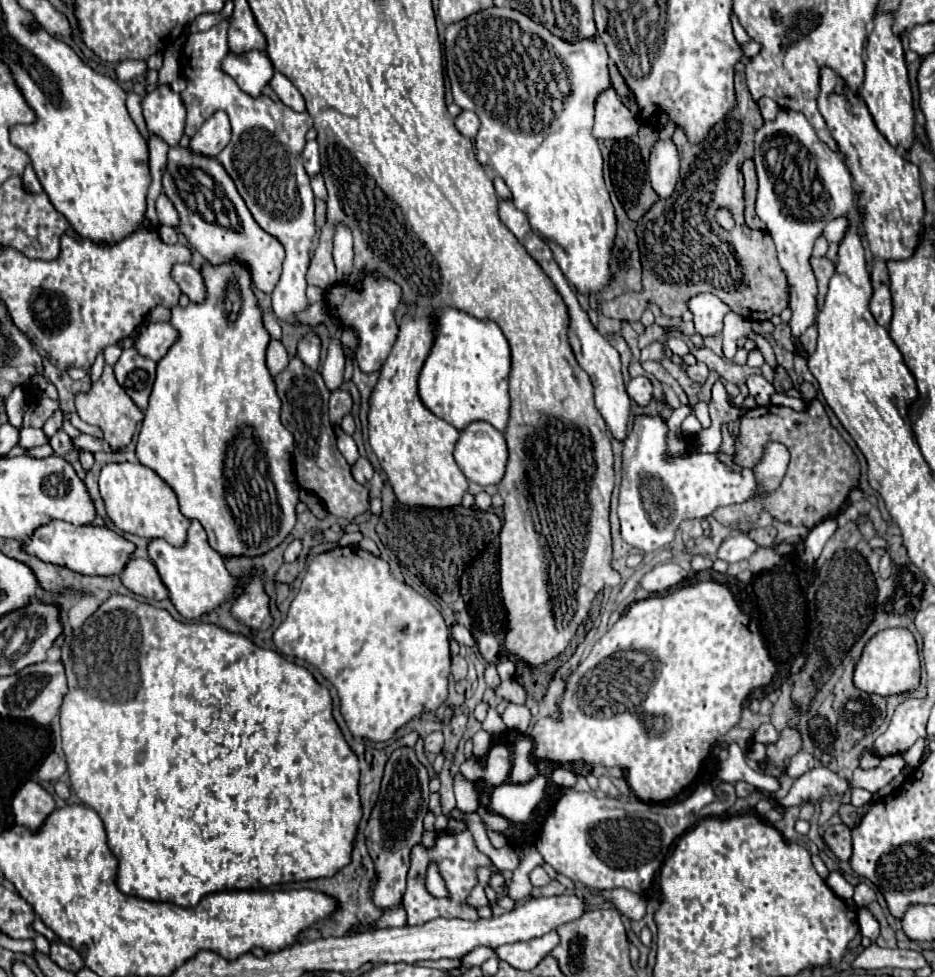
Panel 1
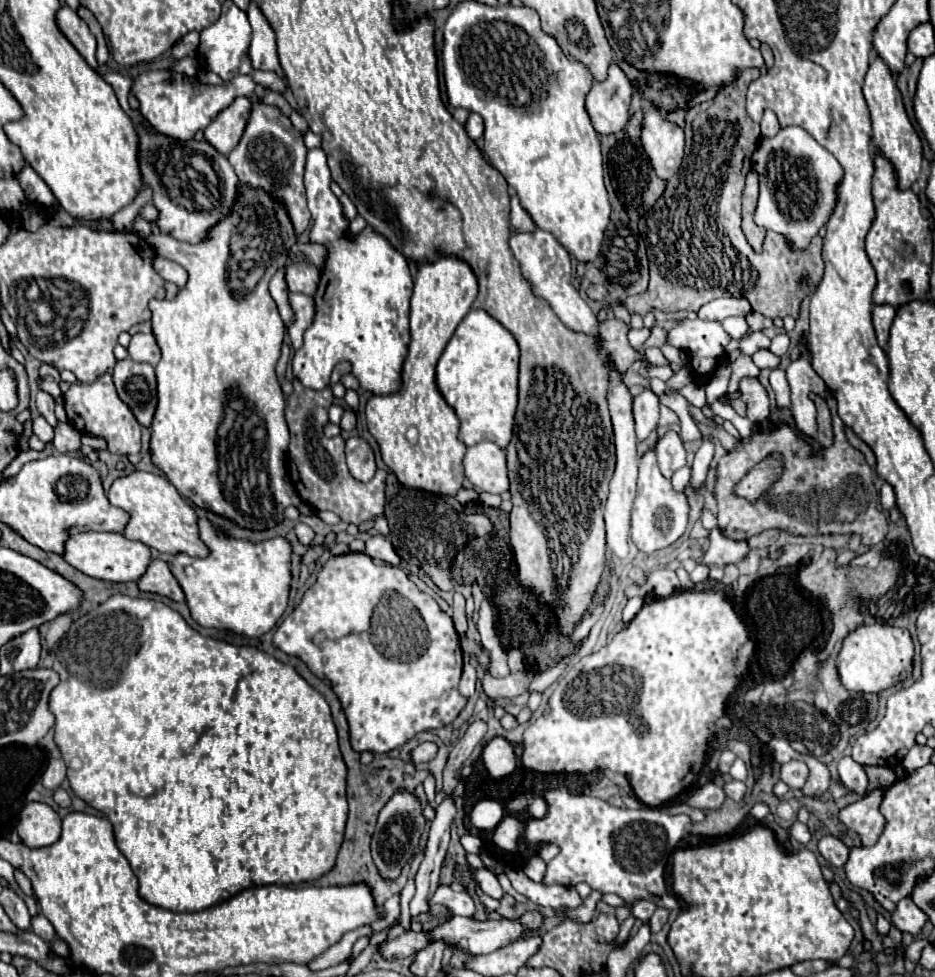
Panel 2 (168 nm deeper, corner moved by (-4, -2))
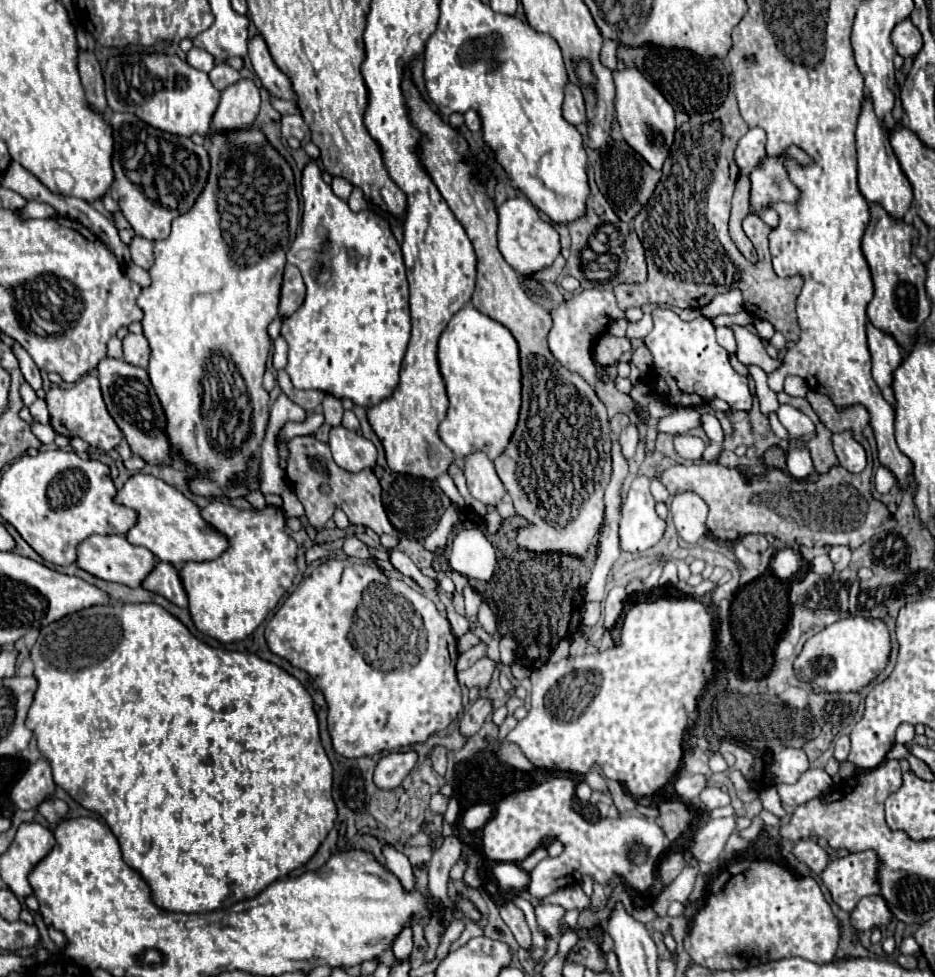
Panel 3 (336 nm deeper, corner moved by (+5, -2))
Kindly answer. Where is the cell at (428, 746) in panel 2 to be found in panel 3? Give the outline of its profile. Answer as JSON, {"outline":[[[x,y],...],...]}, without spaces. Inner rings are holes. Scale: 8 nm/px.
{"outline":[[[413,750],[409,752],[393,752],[383,756],[373,772],[373,782],[381,790],[393,790],[397,788],[405,776],[413,770],[417,762],[417,754]]]}

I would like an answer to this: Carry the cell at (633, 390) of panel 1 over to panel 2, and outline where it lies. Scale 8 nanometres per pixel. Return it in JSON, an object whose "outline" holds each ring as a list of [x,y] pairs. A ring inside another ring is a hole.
{"outline":[[[646,388],[634,398],[634,420],[636,420],[636,438],[644,440],[658,424],[658,396]]]}

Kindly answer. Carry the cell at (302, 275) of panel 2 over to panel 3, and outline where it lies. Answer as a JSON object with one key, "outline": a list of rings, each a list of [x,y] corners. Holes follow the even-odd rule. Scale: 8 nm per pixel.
{"outline":[[[287,264],[285,276],[283,276],[283,290],[281,290],[281,302],[279,302],[279,314],[281,320],[289,318],[295,314],[305,300],[305,284],[301,278],[301,272],[293,266]]]}

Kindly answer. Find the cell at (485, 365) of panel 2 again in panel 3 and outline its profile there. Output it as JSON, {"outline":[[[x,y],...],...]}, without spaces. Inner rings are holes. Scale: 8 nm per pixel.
{"outline":[[[467,304],[451,318],[449,326],[439,338],[439,366],[447,384],[449,398],[447,416],[439,424],[439,438],[457,458],[465,458],[475,452],[485,452],[489,460],[495,460],[505,452],[517,428],[521,410],[521,362],[517,340],[503,324],[479,312],[473,304]]]}

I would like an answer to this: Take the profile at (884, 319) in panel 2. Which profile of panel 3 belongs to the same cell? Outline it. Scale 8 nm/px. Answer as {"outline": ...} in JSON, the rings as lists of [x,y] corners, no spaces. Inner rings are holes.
{"outline":[[[873,324],[867,326],[867,338],[869,338],[869,350],[873,356],[873,380],[883,392],[883,398],[895,406],[895,396],[893,396],[893,372],[901,366],[903,362],[903,352],[897,346],[897,342],[877,330]]]}

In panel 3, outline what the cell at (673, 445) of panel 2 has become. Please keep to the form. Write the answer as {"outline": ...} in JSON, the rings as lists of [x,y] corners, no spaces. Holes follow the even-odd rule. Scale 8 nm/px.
{"outline":[[[657,476],[651,480],[651,494],[653,494],[655,502],[669,504],[669,492],[665,490],[665,486],[661,486],[661,482],[657,482]]]}

